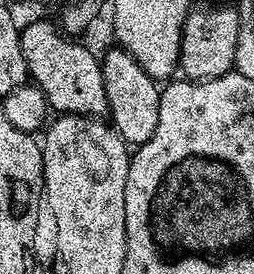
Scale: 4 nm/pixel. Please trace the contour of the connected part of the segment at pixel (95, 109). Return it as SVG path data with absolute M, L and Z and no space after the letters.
M31 22L19 32L21 52L25 52L25 64L30 81L45 92L48 107L64 114L103 116L108 113L105 96L105 80L100 59L79 40L57 29L51 22Z

